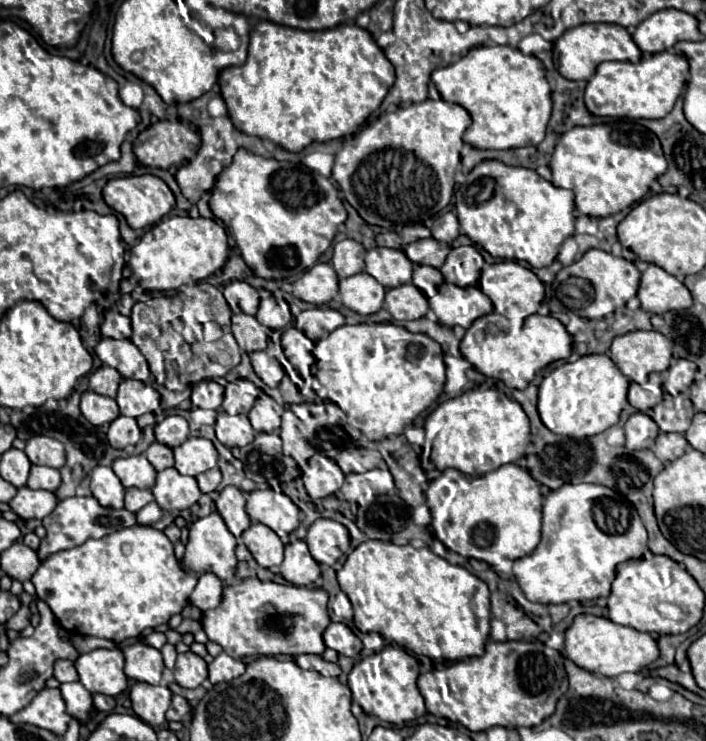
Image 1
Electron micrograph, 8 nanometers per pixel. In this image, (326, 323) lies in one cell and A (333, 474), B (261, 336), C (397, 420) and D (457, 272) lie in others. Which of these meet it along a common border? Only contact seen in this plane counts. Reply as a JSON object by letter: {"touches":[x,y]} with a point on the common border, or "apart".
{"A":"apart","B":"apart","C":{"touches":[330,332]},"D":"apart"}

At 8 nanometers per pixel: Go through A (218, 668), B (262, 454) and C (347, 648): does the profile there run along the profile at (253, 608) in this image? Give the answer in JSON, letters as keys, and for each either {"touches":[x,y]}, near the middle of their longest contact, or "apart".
{"A":{"touches":[232,656]},"B":"apart","C":{"touches":[322,635]}}

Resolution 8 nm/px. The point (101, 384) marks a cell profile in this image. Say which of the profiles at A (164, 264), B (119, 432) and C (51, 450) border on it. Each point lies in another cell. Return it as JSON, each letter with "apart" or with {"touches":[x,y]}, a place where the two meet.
{"A":"apart","B":"apart","C":"apart"}

